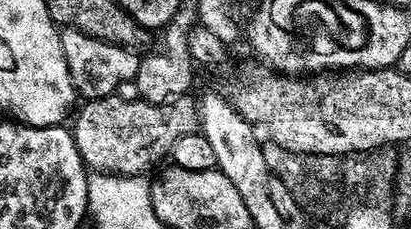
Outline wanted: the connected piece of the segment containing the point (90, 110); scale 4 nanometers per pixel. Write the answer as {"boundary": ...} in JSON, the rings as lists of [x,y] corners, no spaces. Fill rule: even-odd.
{"boundary":[[[108,95],[102,98],[94,98],[85,101],[78,112],[74,124],[72,123],[75,146],[79,150],[80,158],[83,159],[87,169],[95,173],[110,173],[121,176],[140,176],[151,168],[155,162],[160,162],[171,155],[174,148],[174,140],[181,136],[197,133],[200,124],[198,102],[195,97],[185,96],[176,98],[166,104],[150,104],[143,100],[131,102],[122,100],[116,95]]]}

